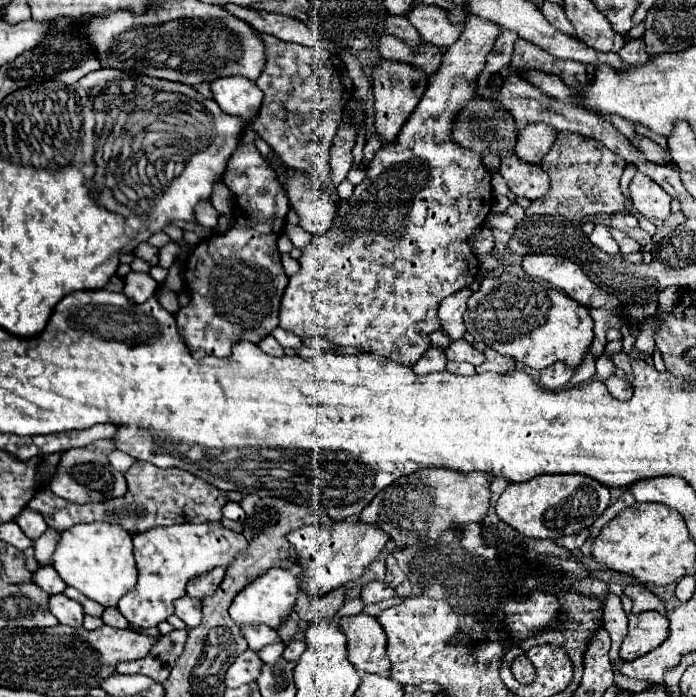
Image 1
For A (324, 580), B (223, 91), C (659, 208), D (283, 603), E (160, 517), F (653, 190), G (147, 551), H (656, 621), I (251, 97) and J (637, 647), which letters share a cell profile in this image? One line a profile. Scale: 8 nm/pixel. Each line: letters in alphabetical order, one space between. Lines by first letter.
A
B I
C F
D
E
G
H J

